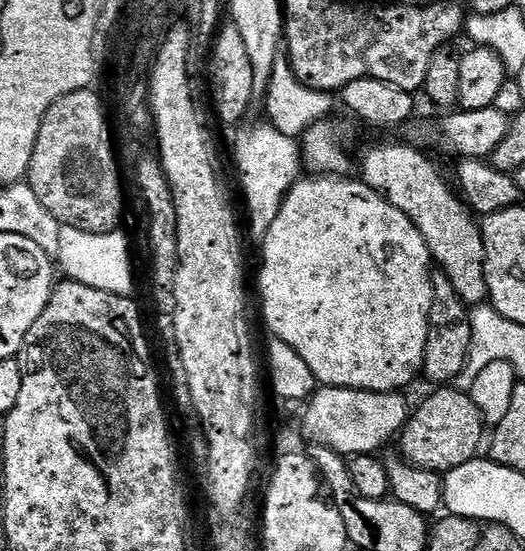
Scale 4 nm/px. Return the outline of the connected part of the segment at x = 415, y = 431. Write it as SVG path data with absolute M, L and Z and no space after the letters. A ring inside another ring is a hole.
M442 385L435 391L438 392L428 396L407 418L398 437L399 452L401 458L414 467L445 473L477 456L477 449L484 441L484 424L482 414L465 390Z

